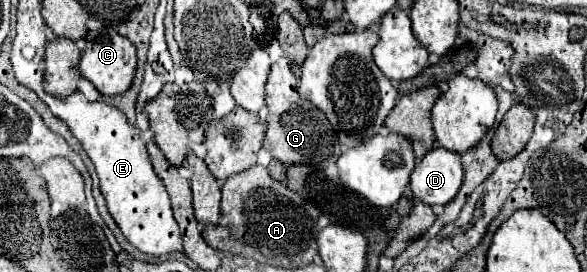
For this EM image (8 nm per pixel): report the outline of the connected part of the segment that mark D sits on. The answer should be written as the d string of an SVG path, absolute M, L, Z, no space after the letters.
M436 146L414 166L410 174L410 190L416 202L444 206L456 196L462 176L460 154Z

